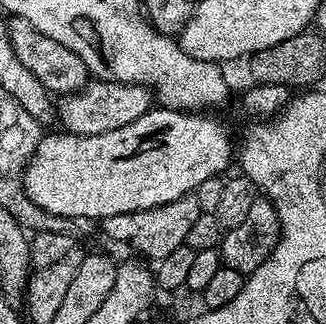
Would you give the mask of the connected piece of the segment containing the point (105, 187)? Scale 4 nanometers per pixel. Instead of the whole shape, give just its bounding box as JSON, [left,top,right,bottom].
[23,107,235,219]

